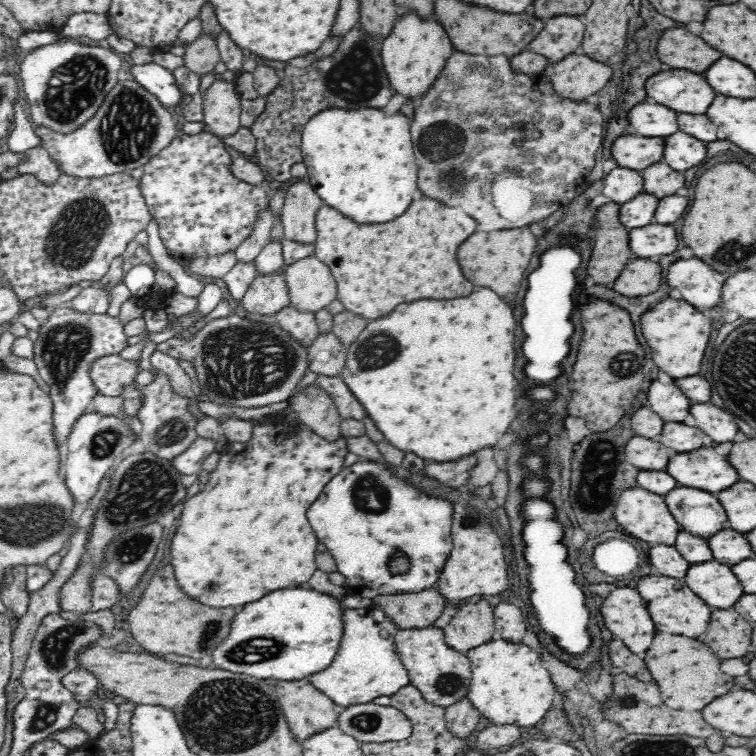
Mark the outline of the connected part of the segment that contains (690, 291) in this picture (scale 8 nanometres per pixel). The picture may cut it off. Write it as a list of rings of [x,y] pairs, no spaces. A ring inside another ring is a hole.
[[[698,258],[674,262],[668,270],[668,284],[682,292],[682,298],[692,306],[712,308],[721,302],[725,273],[714,272]]]

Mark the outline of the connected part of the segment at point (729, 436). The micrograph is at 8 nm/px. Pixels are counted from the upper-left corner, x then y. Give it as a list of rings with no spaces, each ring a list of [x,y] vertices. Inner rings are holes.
[[[692,404],[690,412],[696,426],[704,430],[714,442],[734,442],[738,434],[738,424],[732,414],[712,406],[712,404]]]

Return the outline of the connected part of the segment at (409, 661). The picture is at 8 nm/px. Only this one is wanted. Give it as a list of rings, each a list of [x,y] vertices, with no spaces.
[[[430,626],[421,629],[398,630],[395,634],[397,653],[406,667],[409,683],[414,685],[424,701],[439,708],[448,708],[467,698],[471,683],[470,661],[466,654],[448,647],[442,628]]]

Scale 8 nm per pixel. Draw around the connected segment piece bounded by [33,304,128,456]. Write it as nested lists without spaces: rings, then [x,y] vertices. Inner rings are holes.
[[[69,304],[58,306],[50,311],[49,319],[42,322],[36,331],[38,340],[34,343],[34,363],[40,376],[50,386],[52,399],[52,435],[62,456],[66,454],[65,442],[78,417],[87,411],[92,398],[98,393],[89,371],[96,358],[118,355],[126,346],[126,336],[122,322],[117,317],[104,314],[76,313]]]

